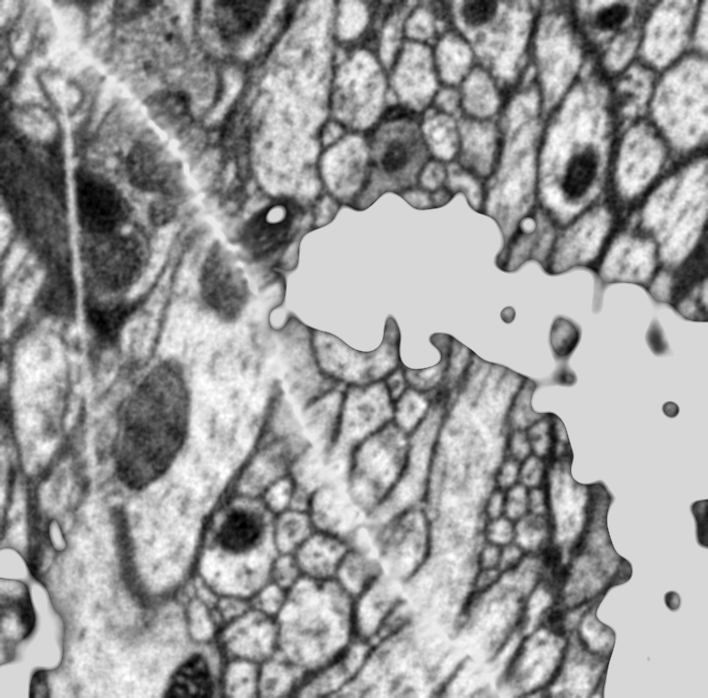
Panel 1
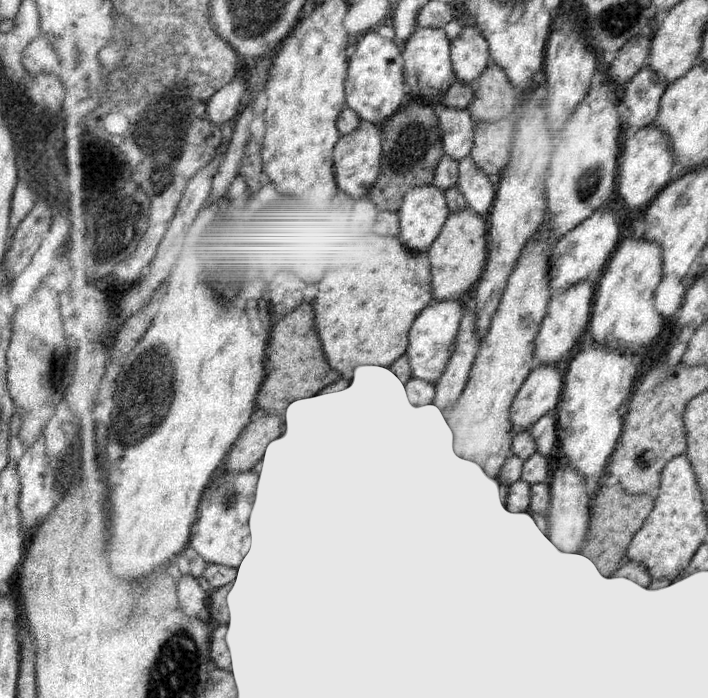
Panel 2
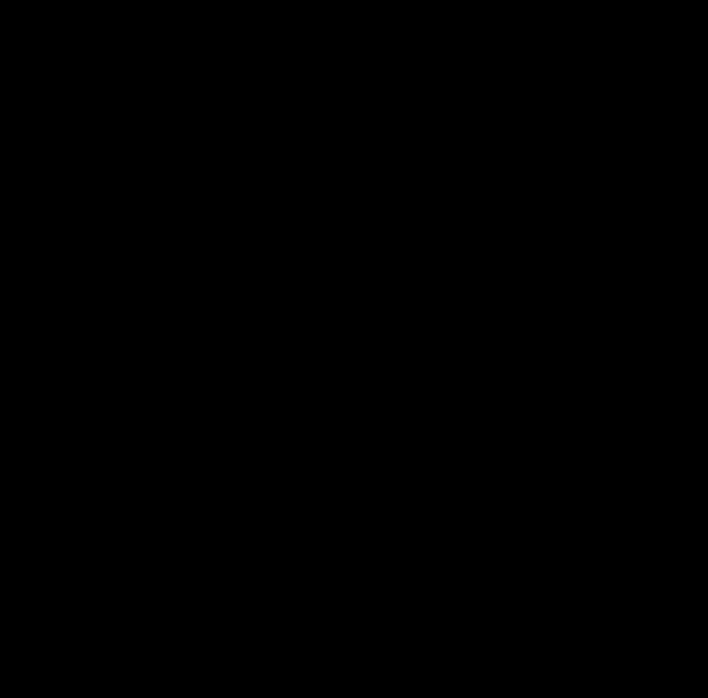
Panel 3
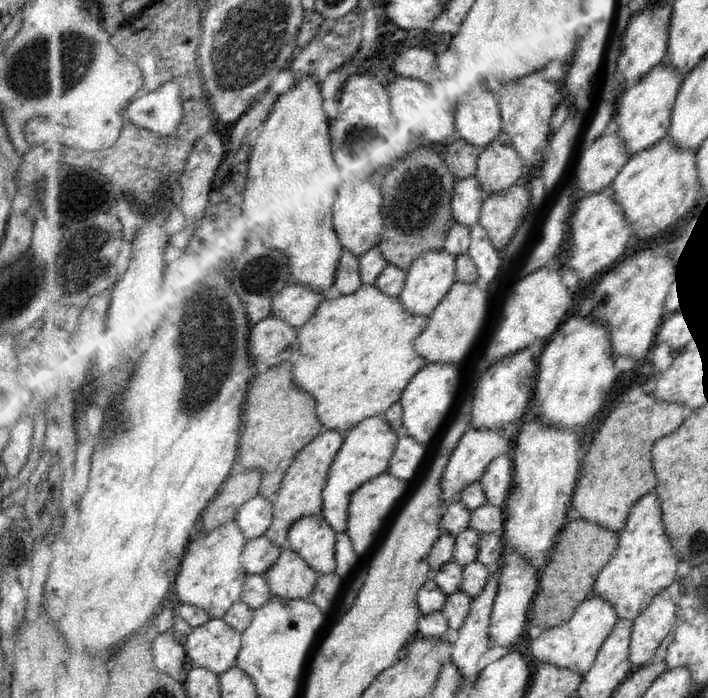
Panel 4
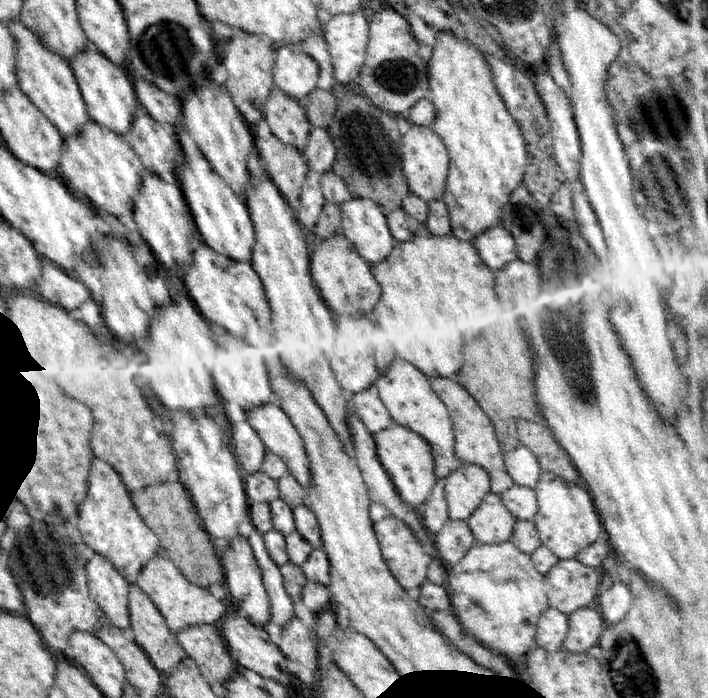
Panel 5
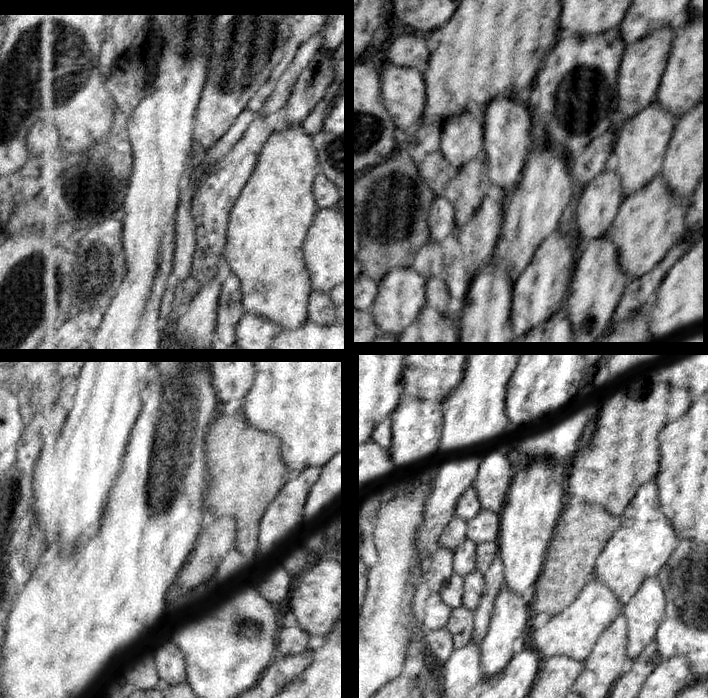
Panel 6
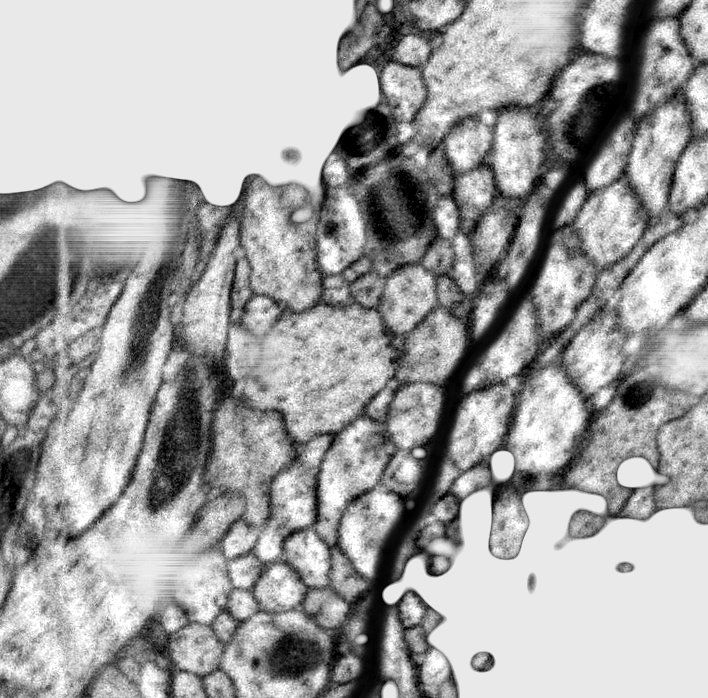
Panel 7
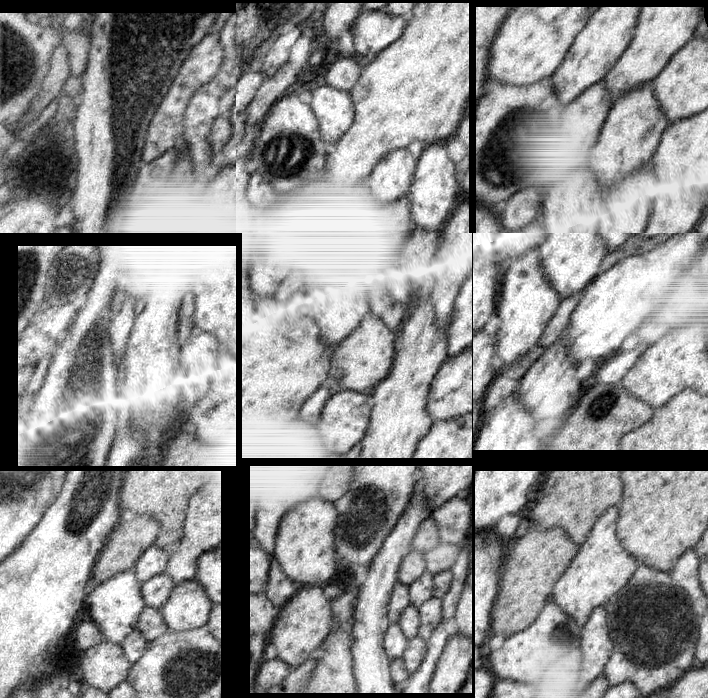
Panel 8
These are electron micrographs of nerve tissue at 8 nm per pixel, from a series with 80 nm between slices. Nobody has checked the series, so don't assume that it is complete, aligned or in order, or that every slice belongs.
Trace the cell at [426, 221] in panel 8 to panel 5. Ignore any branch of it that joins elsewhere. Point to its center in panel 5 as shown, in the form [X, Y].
[248, 59]

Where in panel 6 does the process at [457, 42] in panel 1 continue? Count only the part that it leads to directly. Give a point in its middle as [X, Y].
[462, 137]

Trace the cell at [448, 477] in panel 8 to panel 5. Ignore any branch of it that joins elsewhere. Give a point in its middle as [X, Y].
[237, 372]

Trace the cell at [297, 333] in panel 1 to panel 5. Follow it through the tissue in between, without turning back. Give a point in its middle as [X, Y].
[496, 371]

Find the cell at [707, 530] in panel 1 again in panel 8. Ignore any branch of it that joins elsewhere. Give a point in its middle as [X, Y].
[673, 488]

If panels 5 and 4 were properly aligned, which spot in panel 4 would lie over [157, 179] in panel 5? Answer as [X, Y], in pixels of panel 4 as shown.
[587, 210]

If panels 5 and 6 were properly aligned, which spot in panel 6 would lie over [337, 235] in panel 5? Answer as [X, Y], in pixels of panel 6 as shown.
[431, 303]

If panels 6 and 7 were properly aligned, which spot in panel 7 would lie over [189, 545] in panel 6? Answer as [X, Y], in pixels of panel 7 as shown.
[198, 510]

